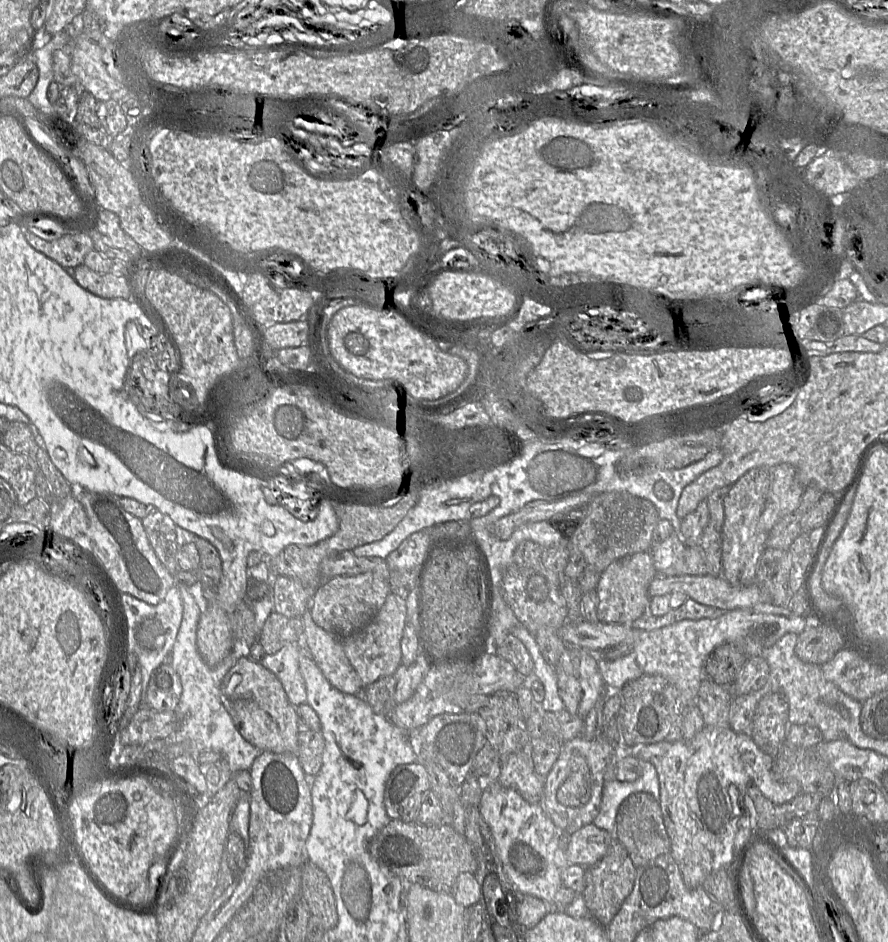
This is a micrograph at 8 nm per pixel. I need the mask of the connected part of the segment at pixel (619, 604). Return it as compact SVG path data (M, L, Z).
M650 552L635 553L612 562L600 573L596 588L599 621L609 624L631 624L644 614L651 615L648 588L656 575L657 570Z

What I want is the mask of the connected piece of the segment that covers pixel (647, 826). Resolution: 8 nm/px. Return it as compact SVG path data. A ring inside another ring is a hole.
M650 793L631 794L621 803L616 816L614 838L625 847L635 868L648 864L660 855L670 853L670 840L660 804Z

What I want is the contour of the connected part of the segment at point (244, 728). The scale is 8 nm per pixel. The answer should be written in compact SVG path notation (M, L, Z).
M240 656L222 679L220 701L240 735L260 752L297 755L299 721L277 677L261 663Z

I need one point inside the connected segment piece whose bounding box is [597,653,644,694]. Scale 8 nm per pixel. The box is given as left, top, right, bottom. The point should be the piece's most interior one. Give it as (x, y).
(616, 674)

